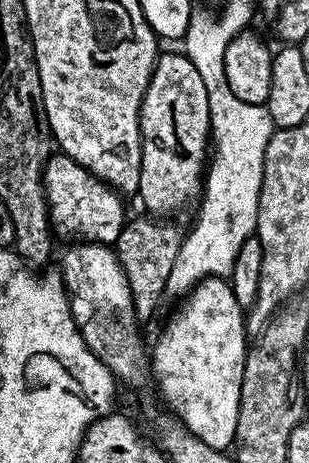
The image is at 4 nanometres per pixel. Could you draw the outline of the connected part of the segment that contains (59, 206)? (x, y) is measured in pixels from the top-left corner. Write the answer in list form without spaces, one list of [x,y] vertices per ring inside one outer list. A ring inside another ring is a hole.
[[[53,154],[44,164],[44,192],[48,202],[48,215],[52,218],[52,229],[57,236],[76,235],[72,237],[83,237],[93,243],[112,245],[115,244],[118,233],[122,233],[126,214],[124,215],[125,200],[120,192],[103,183],[98,177],[94,177],[94,173],[90,173],[82,165],[78,165],[78,161],[74,161],[69,155]]]

